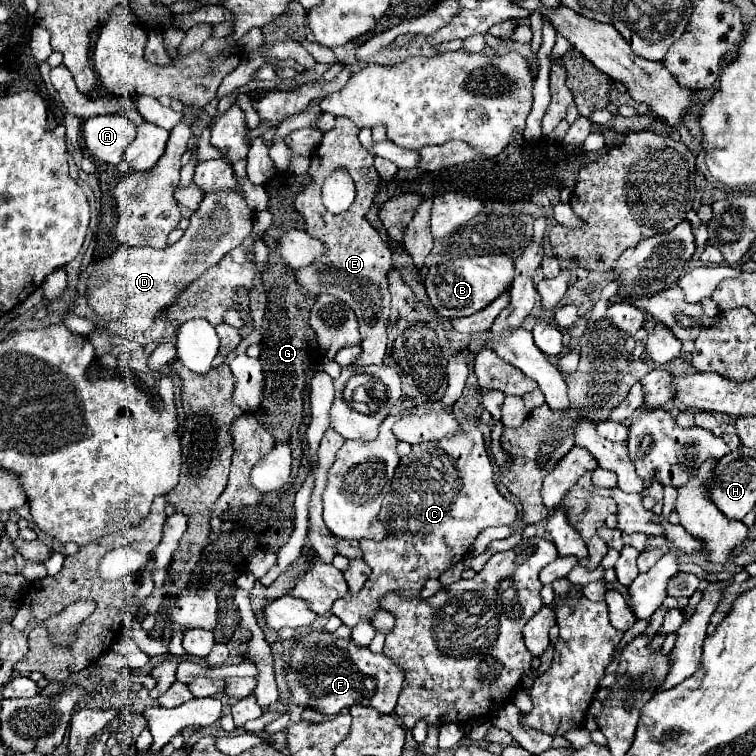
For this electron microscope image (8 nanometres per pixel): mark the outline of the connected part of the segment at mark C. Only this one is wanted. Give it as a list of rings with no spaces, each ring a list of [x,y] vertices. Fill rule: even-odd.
[[[469,416],[461,422],[461,432],[457,432],[455,436],[439,440],[435,444],[413,446],[411,454],[401,458],[399,468],[393,476],[391,492],[385,496],[379,512],[379,520],[387,528],[387,538],[383,542],[361,540],[361,548],[365,554],[363,560],[371,564],[373,574],[369,576],[367,584],[363,586],[363,592],[359,592],[357,598],[337,600],[331,612],[337,618],[341,618],[343,624],[347,624],[349,628],[355,628],[359,622],[373,620],[371,608],[375,610],[377,602],[383,596],[387,596],[389,592],[399,592],[401,596],[409,596],[409,598],[419,596],[419,590],[425,586],[429,578],[439,578],[445,570],[465,560],[469,546],[483,528],[511,524],[515,518],[517,518],[517,508],[507,498],[503,498],[497,492],[497,486],[493,484],[491,462],[487,456],[483,434],[479,432],[479,422],[477,418]]]

